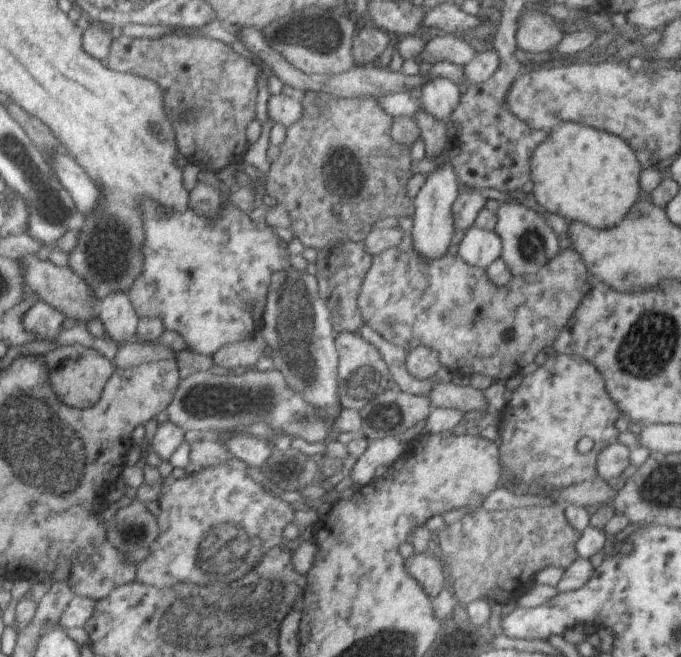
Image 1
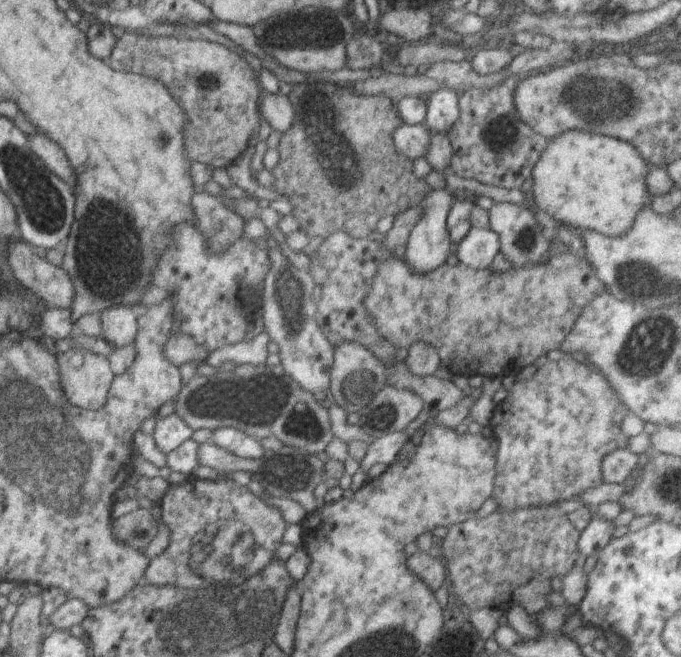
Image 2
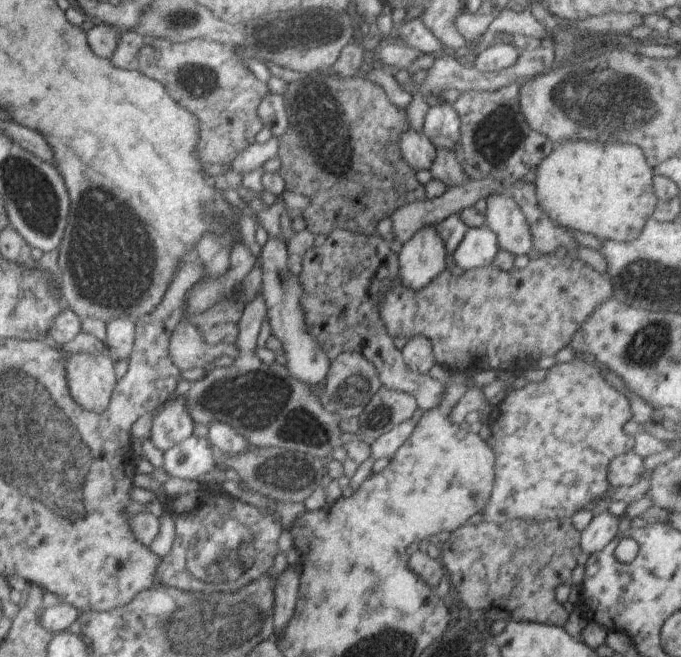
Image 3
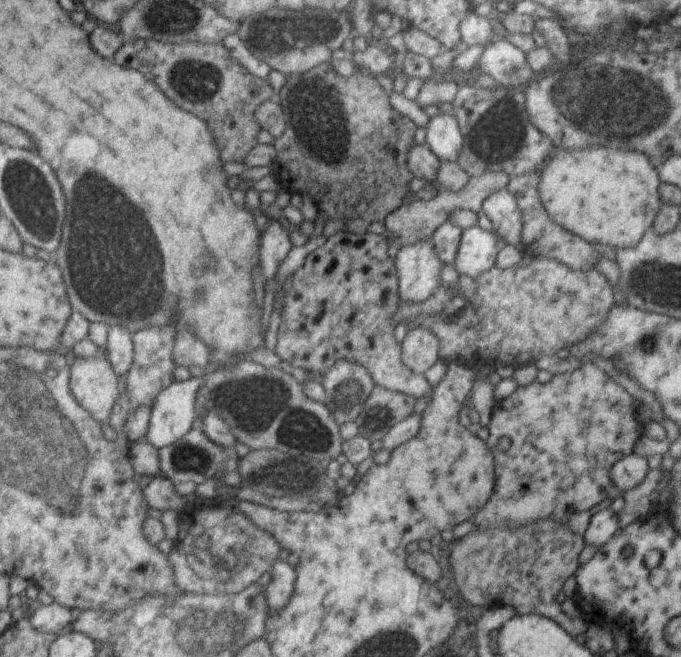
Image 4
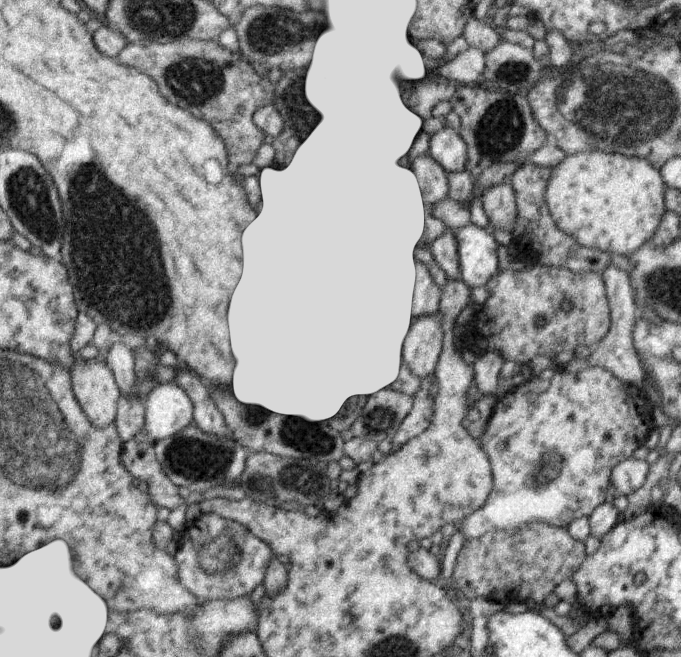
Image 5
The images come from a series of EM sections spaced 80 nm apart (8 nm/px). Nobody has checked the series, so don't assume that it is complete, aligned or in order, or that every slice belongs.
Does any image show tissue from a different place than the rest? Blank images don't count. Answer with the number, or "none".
none

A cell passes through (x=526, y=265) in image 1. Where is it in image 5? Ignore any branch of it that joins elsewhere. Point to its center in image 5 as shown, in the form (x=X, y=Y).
(x=499, y=202)

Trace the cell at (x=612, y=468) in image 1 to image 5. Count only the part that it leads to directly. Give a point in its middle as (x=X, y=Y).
(x=630, y=475)

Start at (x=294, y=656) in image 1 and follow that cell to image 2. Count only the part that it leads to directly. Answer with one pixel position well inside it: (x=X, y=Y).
(x=285, y=632)

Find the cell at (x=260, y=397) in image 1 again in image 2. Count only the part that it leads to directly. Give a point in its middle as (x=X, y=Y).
(x=262, y=401)

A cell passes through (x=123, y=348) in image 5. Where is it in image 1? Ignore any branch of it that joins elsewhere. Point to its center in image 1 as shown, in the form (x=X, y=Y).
(x=120, y=321)

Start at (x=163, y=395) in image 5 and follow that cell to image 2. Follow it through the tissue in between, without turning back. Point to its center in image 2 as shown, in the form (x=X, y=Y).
(x=172, y=432)

